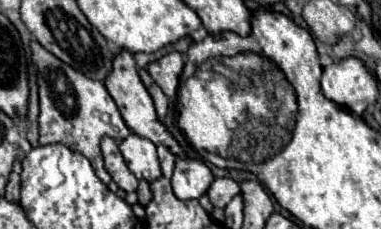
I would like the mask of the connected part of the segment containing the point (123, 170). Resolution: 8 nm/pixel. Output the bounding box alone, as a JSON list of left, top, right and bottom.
[100,135,138,191]

